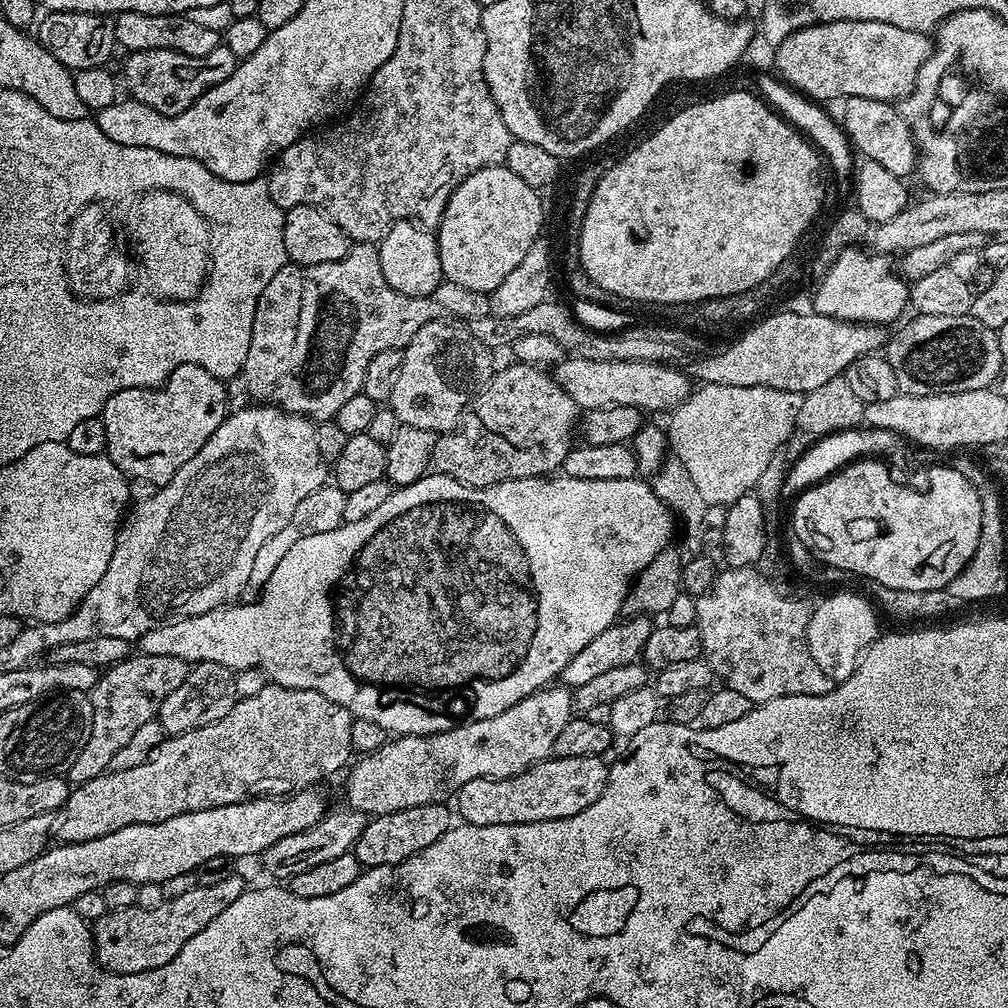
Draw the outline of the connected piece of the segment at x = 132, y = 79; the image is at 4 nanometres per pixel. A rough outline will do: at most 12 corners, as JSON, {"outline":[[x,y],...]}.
{"outline":[[223,42],[202,58],[138,50],[123,58],[127,95],[182,114],[238,63]]}

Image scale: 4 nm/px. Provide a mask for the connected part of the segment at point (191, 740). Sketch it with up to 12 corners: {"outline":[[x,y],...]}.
{"outline":[[268,682],[139,766],[75,785],[55,839],[296,790],[353,755],[352,713]]}

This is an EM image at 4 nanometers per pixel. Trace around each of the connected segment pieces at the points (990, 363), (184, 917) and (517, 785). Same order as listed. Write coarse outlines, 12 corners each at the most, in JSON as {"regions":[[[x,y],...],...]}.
{"regions":[[[911,317],[886,340],[905,396],[999,381],[997,331]],[[239,874],[91,925],[97,965],[166,966],[246,890]],[[598,756],[549,758],[459,788],[465,824],[570,818],[602,794]]]}

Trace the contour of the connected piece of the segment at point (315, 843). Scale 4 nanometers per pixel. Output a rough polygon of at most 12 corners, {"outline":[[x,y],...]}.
{"outline":[[341,806],[262,854],[273,881],[353,851],[369,817]]}

